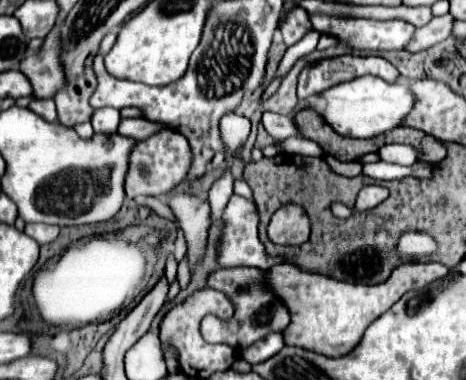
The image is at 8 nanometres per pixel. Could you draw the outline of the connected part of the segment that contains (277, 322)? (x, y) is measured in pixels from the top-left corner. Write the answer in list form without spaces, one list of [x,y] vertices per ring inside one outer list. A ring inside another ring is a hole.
[[[246,266],[218,268],[218,270],[210,272],[208,286],[230,294],[230,298],[234,302],[234,318],[232,320],[206,318],[204,320],[206,332],[202,332],[202,336],[204,336],[206,342],[212,342],[212,344],[228,344],[234,350],[244,350],[250,344],[258,342],[260,338],[268,336],[270,332],[282,332],[288,326],[290,314],[288,314],[286,306],[276,296],[272,296],[272,292],[264,286],[262,274],[264,274],[262,270],[258,270],[258,268],[246,268]],[[214,322],[220,322],[220,326],[214,328]]]

